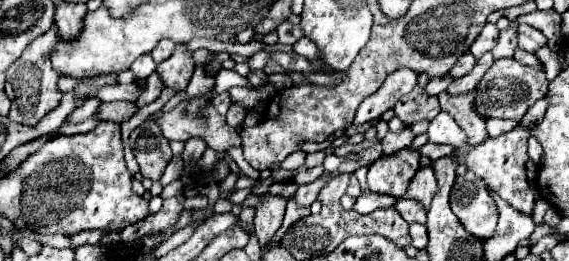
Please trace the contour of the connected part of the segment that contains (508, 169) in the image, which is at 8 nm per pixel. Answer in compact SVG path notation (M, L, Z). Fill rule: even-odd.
M517 126L507 134L501 134L497 138L487 138L485 142L469 148L469 152L463 156L463 164L467 166L467 170L475 172L475 176L485 182L489 192L497 192L503 200L507 200L511 206L515 206L517 210L525 214L533 212L533 204L539 196L535 186L527 180L527 174L525 174L525 164L529 160L527 156L529 136L531 136L529 130Z

